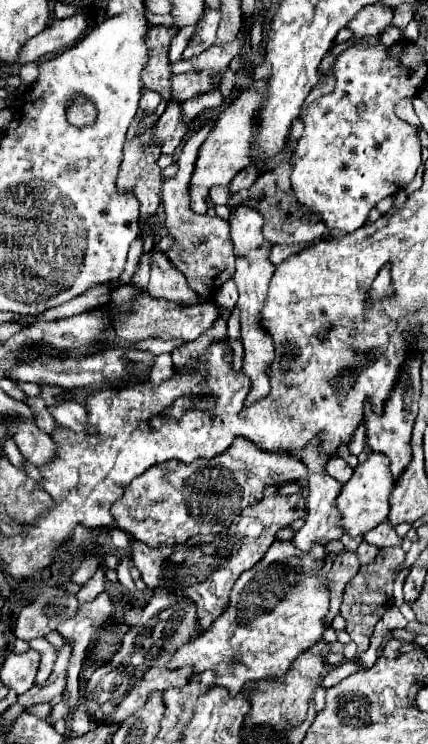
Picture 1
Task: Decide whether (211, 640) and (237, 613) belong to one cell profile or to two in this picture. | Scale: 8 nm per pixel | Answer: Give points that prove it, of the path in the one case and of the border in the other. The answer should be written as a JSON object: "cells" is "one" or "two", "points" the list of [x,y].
{"cells":"one","points":[[223,623]]}

